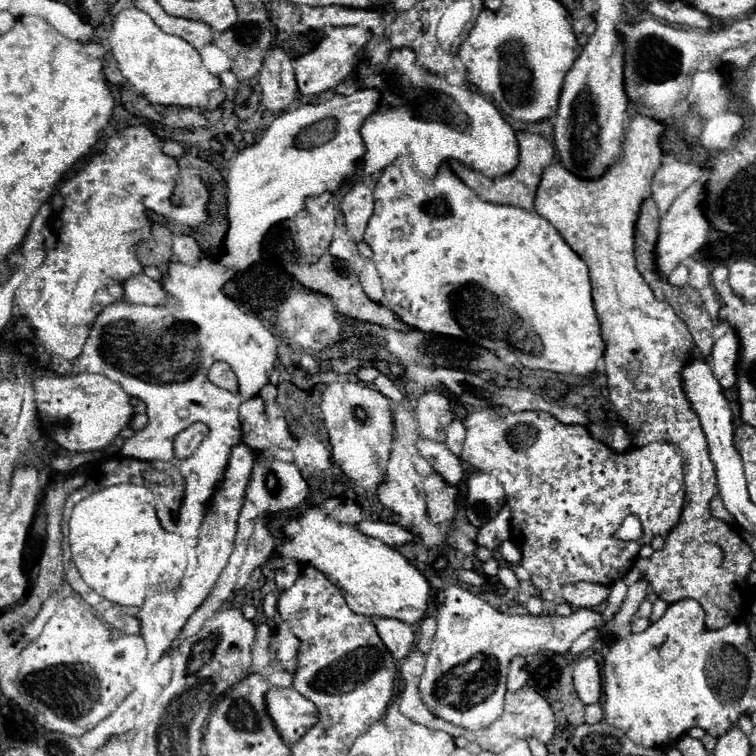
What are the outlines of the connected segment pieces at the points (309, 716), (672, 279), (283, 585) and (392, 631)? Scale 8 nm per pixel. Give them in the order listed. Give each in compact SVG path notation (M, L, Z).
M271 688L265 694L265 708L281 740L291 746L309 726L315 724L315 706L295 688Z
M677 266L669 276L667 276L667 282L669 284L673 284L673 286L679 286L679 288L683 288L683 286L687 286L687 268L685 266Z
M289 562L289 564L285 564L285 566L281 568L281 572L275 576L277 590L279 590L279 592L283 592L283 590L291 588L291 586L295 584L295 580L297 580L299 572L301 572L299 564L295 564L295 562Z
M373 618L373 624L377 626L377 632L389 652L395 660L401 660L407 656L407 652L413 646L413 628L407 622L401 622L397 618Z

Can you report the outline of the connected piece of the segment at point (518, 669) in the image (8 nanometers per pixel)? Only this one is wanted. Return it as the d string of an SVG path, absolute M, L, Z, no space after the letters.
M515 658L509 666L509 678L507 678L507 690L519 690L521 686L527 684L529 674L525 668L525 660L523 658Z

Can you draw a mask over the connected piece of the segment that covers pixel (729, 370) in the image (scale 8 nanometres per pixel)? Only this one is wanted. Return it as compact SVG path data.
M725 330L713 344L709 362L713 366L713 374L719 380L719 384L727 390L735 384L733 376L733 362L737 358L737 338L731 330Z

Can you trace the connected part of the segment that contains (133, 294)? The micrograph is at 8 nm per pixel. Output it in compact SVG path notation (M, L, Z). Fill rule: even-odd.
M137 272L123 282L123 298L133 304L163 304L165 292L159 282L147 278L143 272Z

